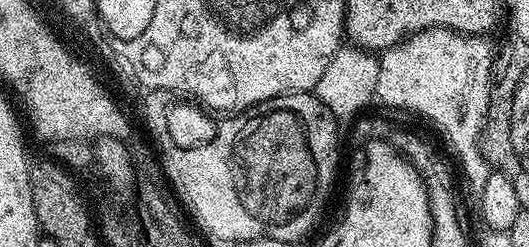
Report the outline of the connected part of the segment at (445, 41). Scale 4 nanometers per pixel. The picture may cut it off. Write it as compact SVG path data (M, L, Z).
M439 27L408 35L380 55L375 89L379 104L419 114L447 136L473 190L482 189L493 173L480 146L491 103L495 59L485 41L480 35L464 35Z

